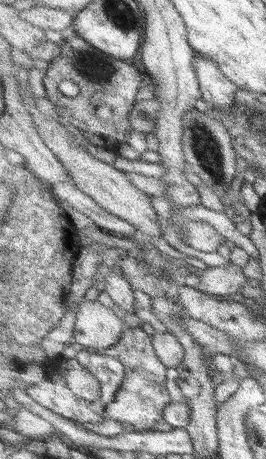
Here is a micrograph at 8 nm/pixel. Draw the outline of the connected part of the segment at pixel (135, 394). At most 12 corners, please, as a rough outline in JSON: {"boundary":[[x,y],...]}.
{"boundary":[[139,325],[104,350],[126,366],[106,419],[154,430],[169,367]]}

